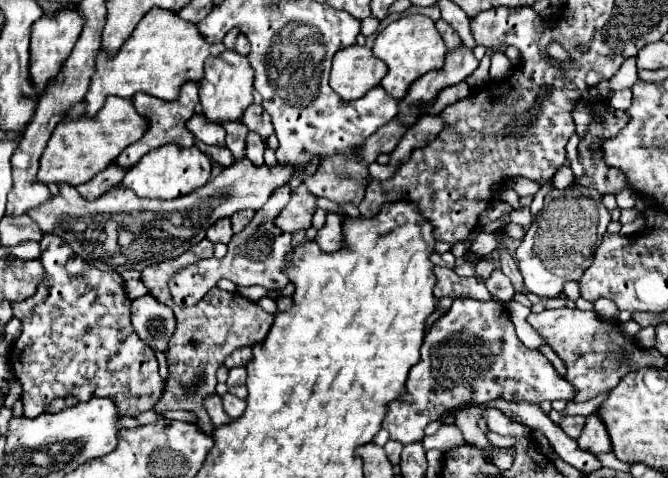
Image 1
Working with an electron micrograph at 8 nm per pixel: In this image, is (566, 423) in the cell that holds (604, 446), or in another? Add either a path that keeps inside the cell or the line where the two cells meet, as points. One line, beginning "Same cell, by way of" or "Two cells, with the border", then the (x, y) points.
Two cells, with the border (577, 440), (581, 436), (582, 430), (586, 425), (586, 418)

